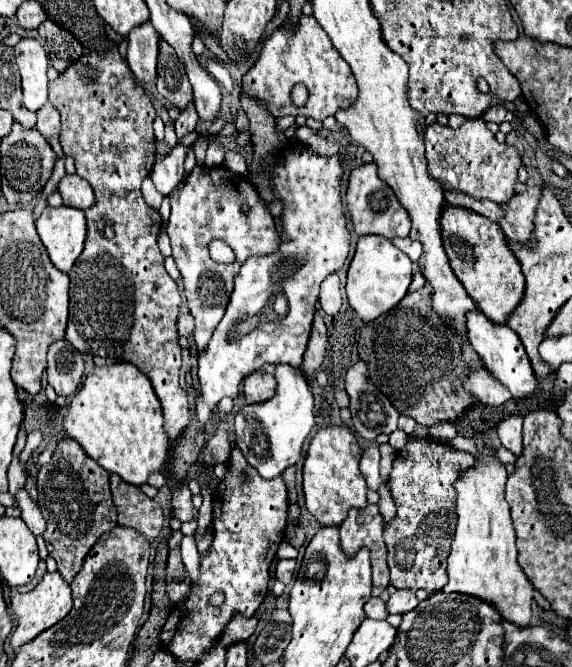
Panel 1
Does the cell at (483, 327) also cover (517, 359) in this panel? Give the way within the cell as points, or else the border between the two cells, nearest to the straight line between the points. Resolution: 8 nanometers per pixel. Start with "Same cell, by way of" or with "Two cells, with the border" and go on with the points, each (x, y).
Same cell, by way of (497, 348)

